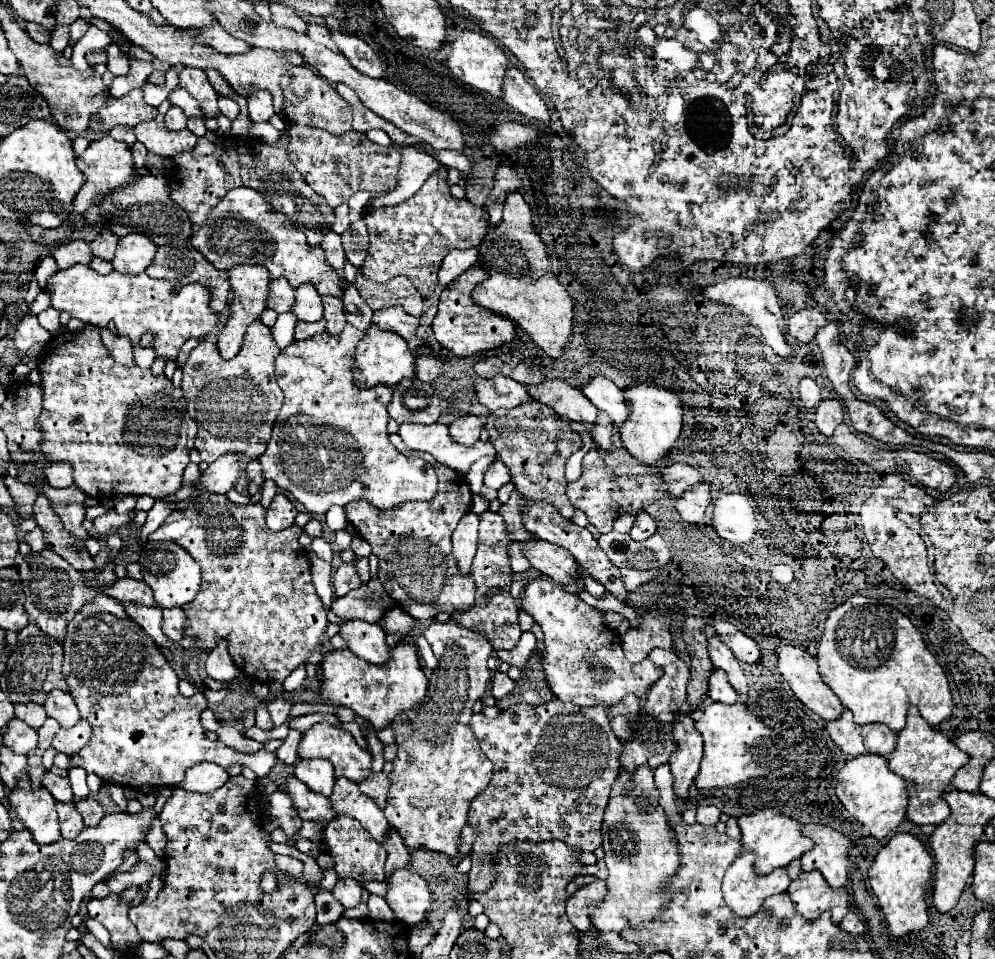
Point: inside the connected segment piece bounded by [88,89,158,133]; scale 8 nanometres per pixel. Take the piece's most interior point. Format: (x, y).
(129, 109)

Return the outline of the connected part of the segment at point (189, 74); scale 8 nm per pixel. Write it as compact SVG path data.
M184 67L182 73L180 73L180 87L186 89L202 105L202 111L204 111L206 117L220 115L218 97L216 97L218 93L210 85L210 81L206 79L206 73L202 69Z

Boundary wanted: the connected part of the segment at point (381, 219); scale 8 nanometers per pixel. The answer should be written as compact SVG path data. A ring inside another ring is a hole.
M434 173L414 195L414 199L408 199L396 207L368 211L364 221L370 233L370 247L362 273L378 283L404 275L422 297L432 297L442 259L452 249L470 249L480 245L486 235L484 223L488 223L488 211L486 207L468 203L468 199L454 199L450 195L450 187L446 185L446 177L438 177Z

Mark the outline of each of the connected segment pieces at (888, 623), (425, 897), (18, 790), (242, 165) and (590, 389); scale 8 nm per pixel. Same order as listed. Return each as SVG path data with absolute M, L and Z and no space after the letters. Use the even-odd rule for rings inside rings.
M856 595L828 615L816 660L824 683L828 669L836 667L836 673L826 685L854 713L856 725L886 723L892 731L900 731L906 723L908 705L916 705L932 727L952 713L948 679L934 655L926 649L920 631L900 611L884 605L878 607L868 597ZM842 659L856 661L850 661L850 667L846 667ZM846 669L848 677L840 677L840 673L846 675Z
M396 869L388 879L386 903L394 911L396 919L406 925L416 925L430 911L432 893L428 883L408 869Z
M26 775L16 779L16 787L8 795L12 811L24 823L24 827L34 835L38 845L54 843L60 837L58 815L56 815L56 801L44 789L32 789Z
M282 133L280 141L274 143L274 145L266 145L266 143L260 143L260 141L242 141L242 139L224 139L224 141L210 143L206 137L200 137L192 151L180 153L172 161L174 161L174 167L176 167L176 175L174 175L172 183L170 183L170 177L168 177L170 197L184 211L188 211L188 217L192 219L194 225L204 225L206 215L210 213L210 209L216 207L220 203L220 199L234 187L252 187L258 193L262 193L264 199L268 199L268 203L276 211L288 215L290 221L304 231L308 243L312 246L320 245L320 241L322 241L329 231L332 221L334 221L334 211L326 205L326 201L318 193L314 193L310 189L310 185L304 181L302 173L290 163L290 159L288 159L288 133Z
M594 375L586 385L580 387L580 391L590 399L592 405L596 405L600 411L604 411L612 423L622 425L628 417L628 405L624 401L622 389L618 389L608 377Z

